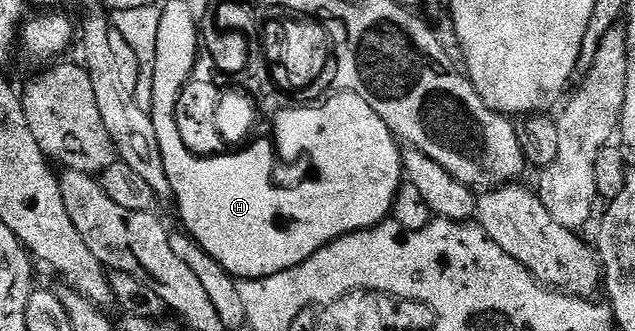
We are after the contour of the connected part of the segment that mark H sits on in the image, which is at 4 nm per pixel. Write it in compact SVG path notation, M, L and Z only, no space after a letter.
M343 92L333 93L331 97L319 104L304 104L296 109L300 110L283 111L281 109L277 113L278 128L274 139L276 152L266 152L266 148L258 146L256 150L249 153L221 152L210 160L198 160L189 156L187 152L186 158L180 158L180 160L174 154L162 154L162 160L166 164L166 176L170 180L172 198L174 203L176 202L177 208L180 209L181 220L184 221L183 229L191 234L192 239L207 254L214 256L214 260L218 260L218 264L222 264L222 268L226 268L226 272L237 280L269 278L278 272L286 272L290 268L301 266L307 258L314 256L314 252L328 246L334 239L341 238L343 234L353 234L355 230L368 230L372 226L377 226L392 213L394 196L402 181L402 150L398 145L396 135L382 120L382 116L378 116L378 112L374 112L374 108L370 108L370 104L366 104L366 100L362 100L356 94Z

